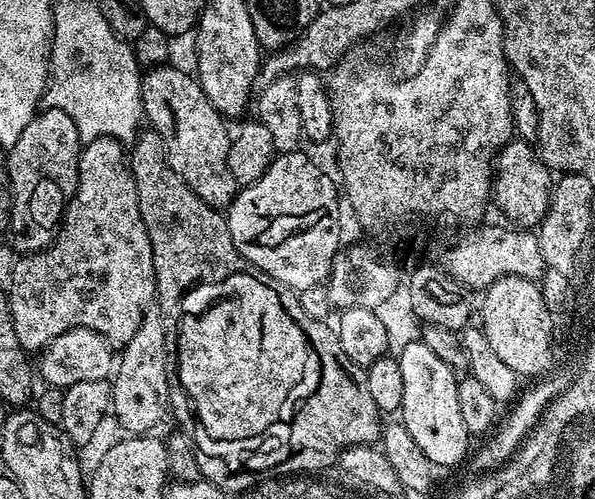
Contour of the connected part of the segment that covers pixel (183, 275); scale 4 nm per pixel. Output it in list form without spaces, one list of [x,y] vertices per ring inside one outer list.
[[[146,128],[139,133],[129,147],[128,161],[136,180],[140,216],[152,244],[156,305],[164,320],[164,336],[169,336],[170,342],[178,342],[183,294],[202,282],[245,271],[248,263],[236,244],[232,244],[225,217],[215,207],[200,200],[200,196],[196,196],[176,172],[172,172],[164,144],[155,130]]]

